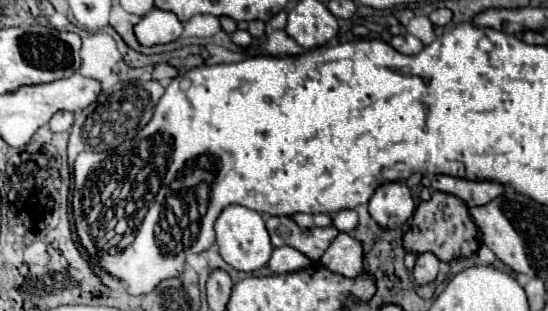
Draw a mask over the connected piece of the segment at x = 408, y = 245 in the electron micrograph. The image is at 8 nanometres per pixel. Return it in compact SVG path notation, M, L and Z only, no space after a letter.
M433 191L431 201L421 203L413 215L411 227L403 235L403 249L413 255L421 255L423 251L431 251L439 261L455 261L461 257L471 257L477 253L482 244L482 237L479 229L475 227L469 207L455 195Z

